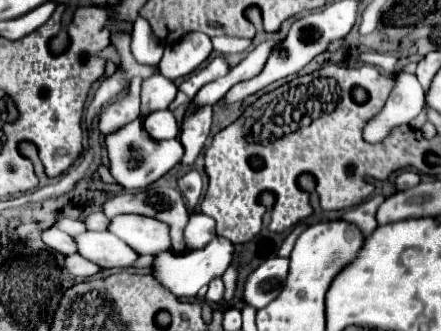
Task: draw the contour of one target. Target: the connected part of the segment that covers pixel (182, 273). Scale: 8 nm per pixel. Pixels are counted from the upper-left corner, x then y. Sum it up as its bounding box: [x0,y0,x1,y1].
[152,237,232,299]

